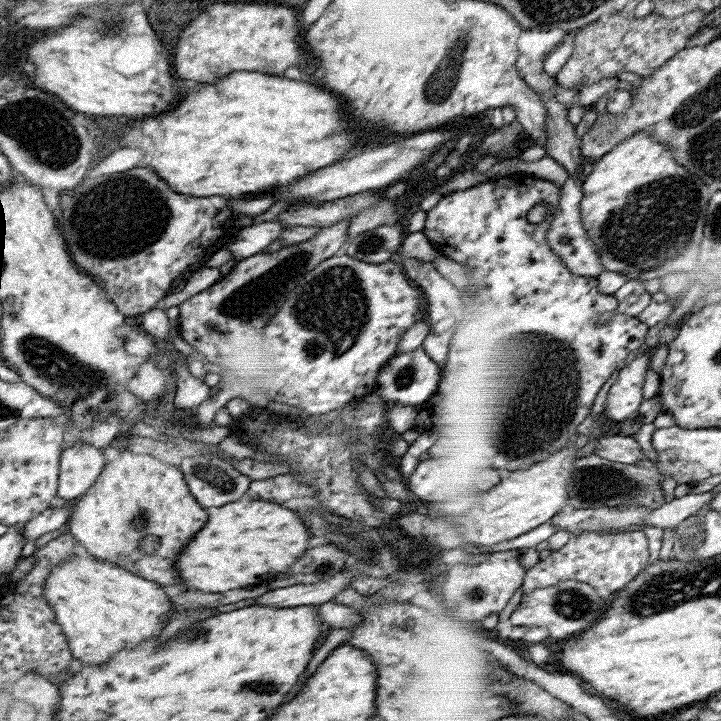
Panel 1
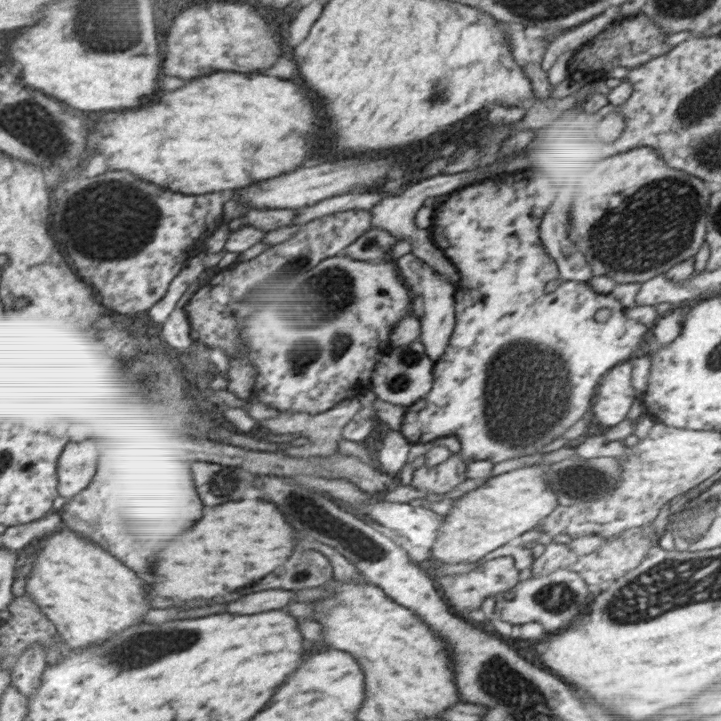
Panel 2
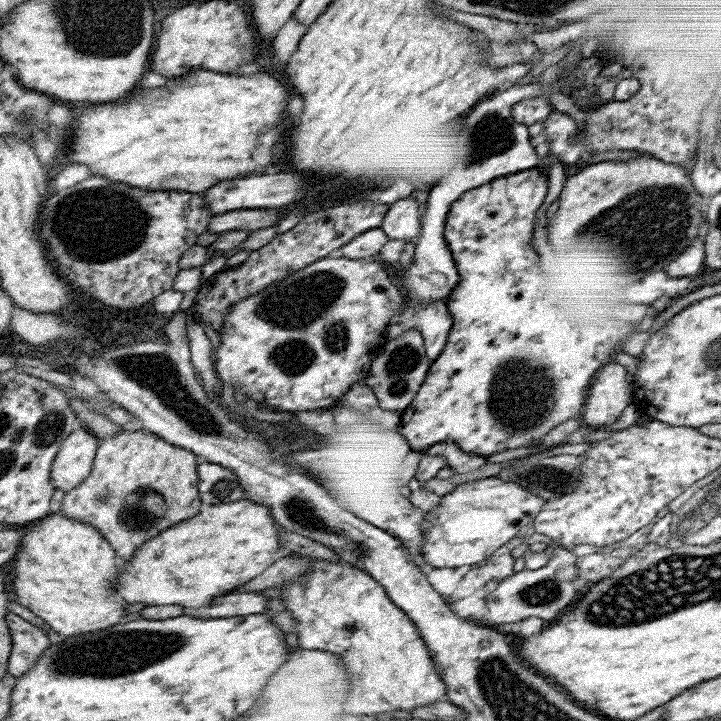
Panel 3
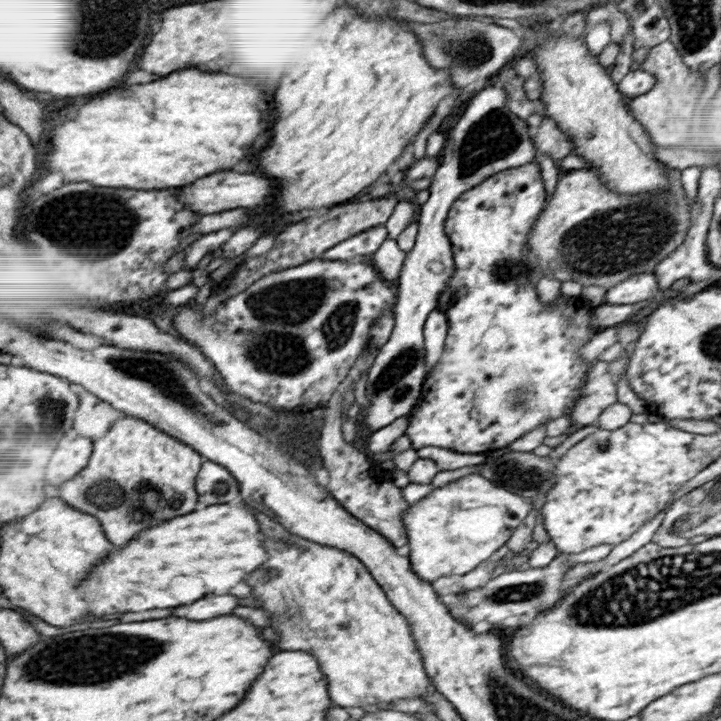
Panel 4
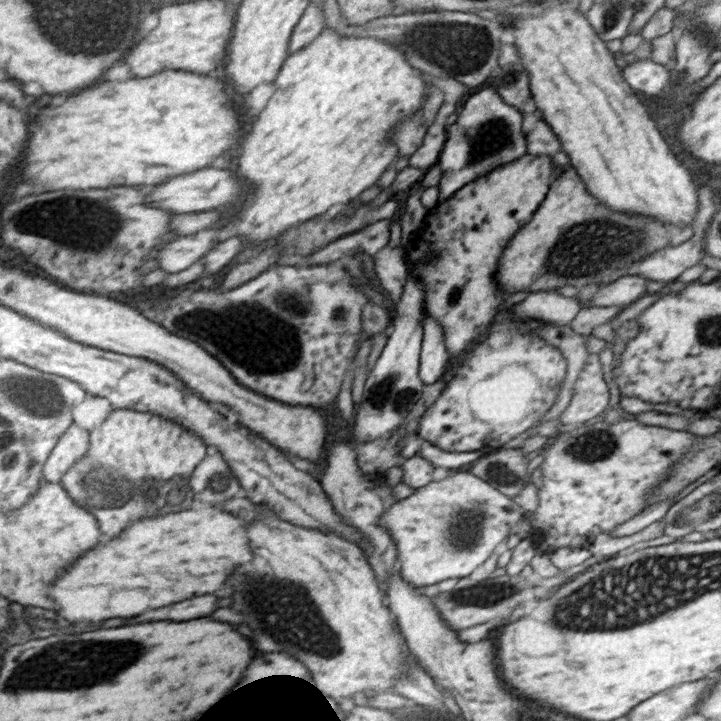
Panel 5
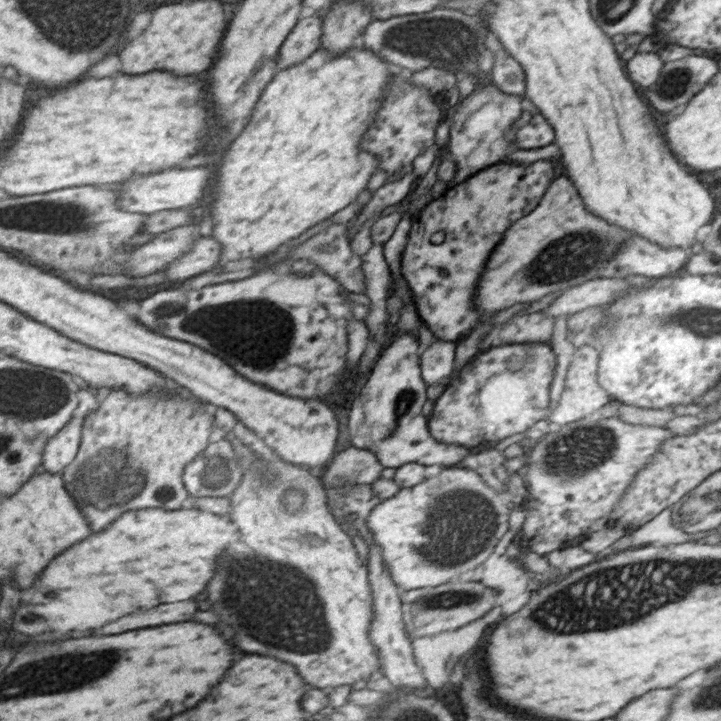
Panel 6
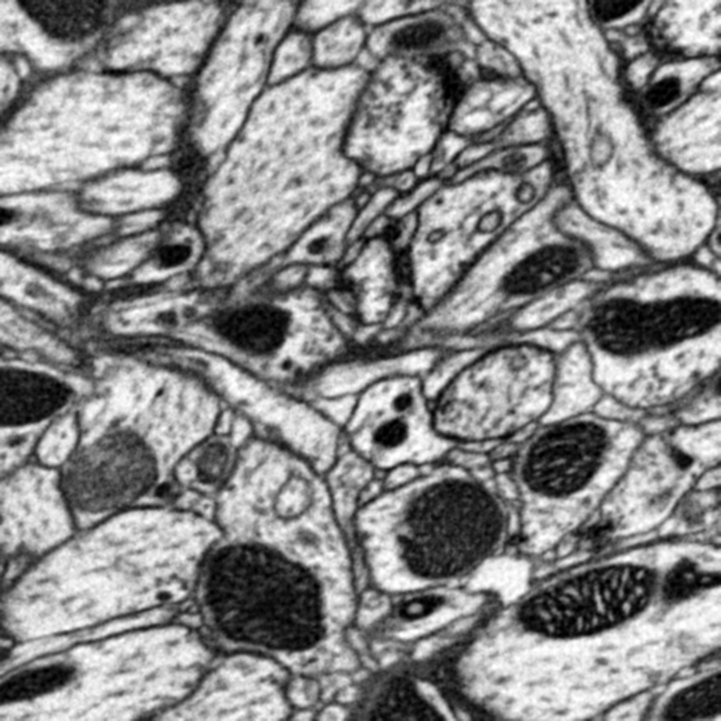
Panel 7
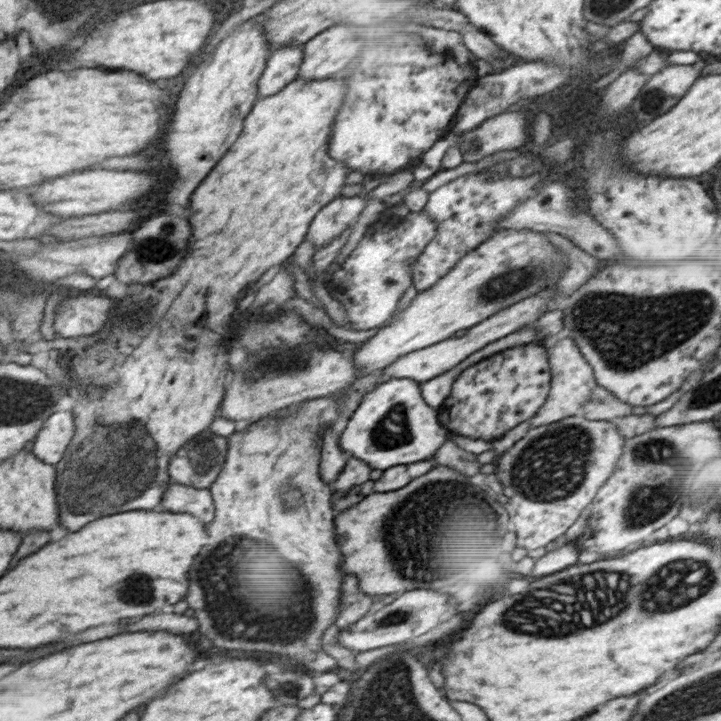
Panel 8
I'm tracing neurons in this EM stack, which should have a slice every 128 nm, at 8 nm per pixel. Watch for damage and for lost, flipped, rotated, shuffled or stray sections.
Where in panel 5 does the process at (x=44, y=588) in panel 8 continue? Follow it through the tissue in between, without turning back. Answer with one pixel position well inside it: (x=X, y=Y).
(x=162, y=560)

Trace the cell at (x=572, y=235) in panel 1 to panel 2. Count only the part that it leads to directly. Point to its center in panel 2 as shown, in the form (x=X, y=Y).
(x=554, y=228)

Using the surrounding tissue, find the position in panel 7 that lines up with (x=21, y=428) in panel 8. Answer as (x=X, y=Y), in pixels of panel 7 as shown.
(x=21, y=428)

